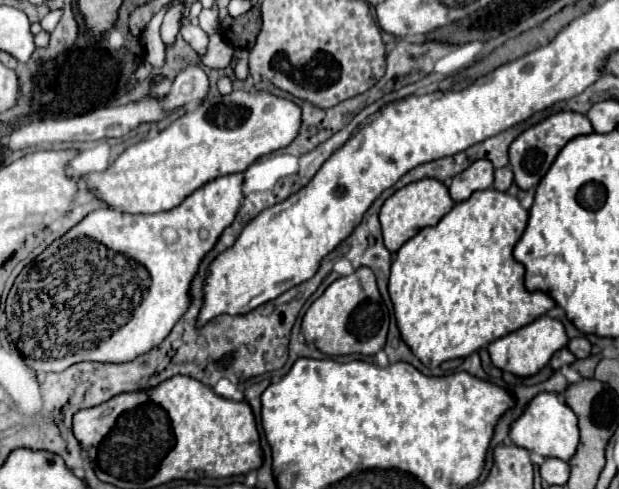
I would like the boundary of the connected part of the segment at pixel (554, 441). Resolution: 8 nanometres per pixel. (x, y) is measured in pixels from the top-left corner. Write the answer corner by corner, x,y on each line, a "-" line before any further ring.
539,392
531,398
531,402
525,406
523,414
511,424
509,438
515,446
527,448
531,452
537,452
545,458
561,458
569,460
571,452
575,452
575,444
579,444
579,428
575,414
571,408
567,408
565,400
555,392

